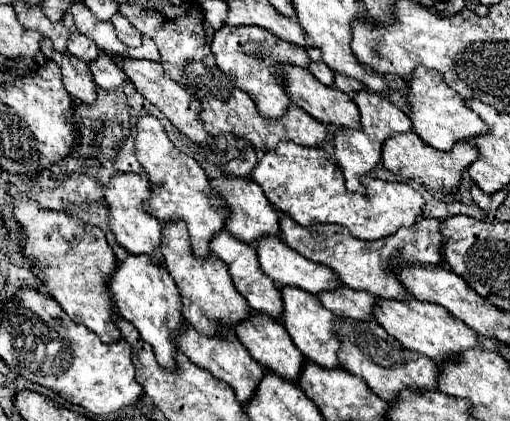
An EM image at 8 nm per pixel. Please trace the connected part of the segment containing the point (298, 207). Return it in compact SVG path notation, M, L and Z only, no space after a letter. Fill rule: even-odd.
M280 142L276 150L262 154L256 168L252 170L250 180L260 184L260 188L264 190L264 196L270 200L270 204L278 212L288 214L300 226L324 224L324 222L340 224L340 226L346 226L360 240L386 238L402 226L412 226L424 206L424 198L410 184L390 184L390 182L384 182L378 178L366 178L366 184L364 184L366 196L362 196L358 192L348 192L344 186L342 170L338 170L338 164L330 160L330 156L326 154L324 148L306 148L306 146L298 146L294 142Z

